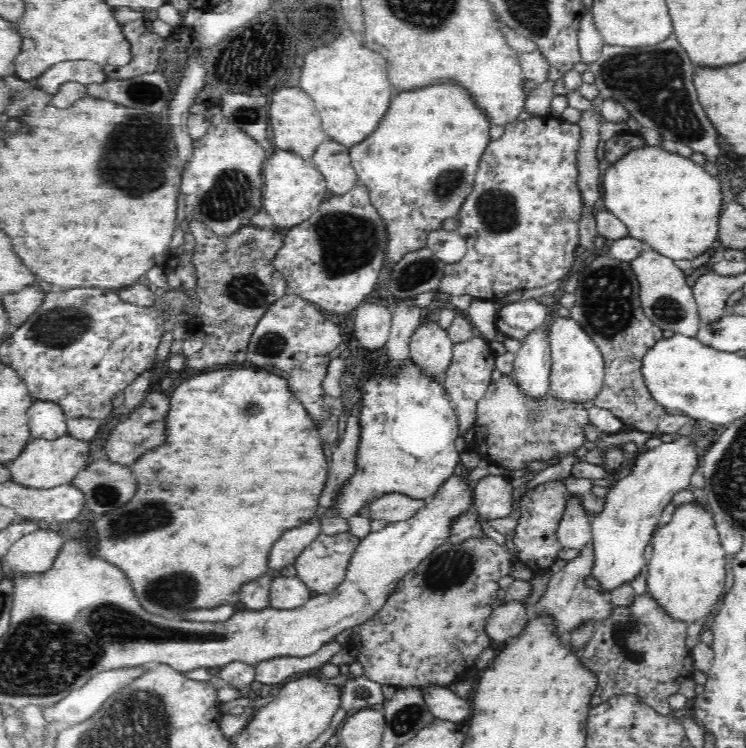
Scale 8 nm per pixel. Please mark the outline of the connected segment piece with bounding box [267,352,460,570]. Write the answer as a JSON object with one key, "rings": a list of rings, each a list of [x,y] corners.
{"rings":[[[389,352],[372,355],[366,376],[358,382],[360,392],[359,441],[356,471],[344,484],[338,504],[326,510],[323,517],[314,517],[302,526],[287,530],[270,547],[267,568],[281,569],[293,564],[296,556],[320,532],[324,518],[353,517],[367,509],[376,497],[387,492],[400,492],[410,497],[430,499],[453,476],[460,462],[454,445],[458,423],[441,379],[428,375],[414,360],[404,360],[397,371],[390,371]]]}

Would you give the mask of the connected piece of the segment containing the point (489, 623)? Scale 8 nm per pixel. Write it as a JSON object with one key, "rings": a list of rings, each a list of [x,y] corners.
{"rings":[[[508,599],[508,602],[498,604],[485,618],[483,632],[492,643],[508,641],[519,633],[527,616],[524,604]]]}

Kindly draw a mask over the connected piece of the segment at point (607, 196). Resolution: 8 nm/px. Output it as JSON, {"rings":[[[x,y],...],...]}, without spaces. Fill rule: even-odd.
{"rings":[[[646,144],[630,147],[614,162],[605,164],[600,172],[598,207],[619,218],[632,238],[674,260],[691,260],[712,248],[712,244],[717,240],[717,220],[722,198],[724,197],[718,177],[706,172],[690,158],[668,152],[658,146]]]}

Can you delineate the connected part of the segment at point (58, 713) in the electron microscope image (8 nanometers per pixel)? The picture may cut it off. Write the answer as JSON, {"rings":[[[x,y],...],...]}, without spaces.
{"rings":[[[140,663],[139,665],[127,667],[112,667],[111,669],[102,670],[98,674],[92,674],[80,688],[68,692],[64,698],[60,698],[58,702],[46,706],[44,710],[40,709],[40,716],[44,718],[44,722],[55,724],[59,730],[79,725],[81,722],[88,720],[102,706],[102,702],[108,696],[112,696],[114,692],[118,692],[120,688],[130,684],[135,678],[144,674],[149,667],[150,664]]]}

